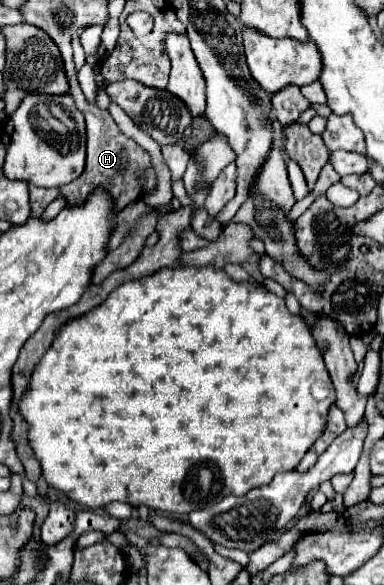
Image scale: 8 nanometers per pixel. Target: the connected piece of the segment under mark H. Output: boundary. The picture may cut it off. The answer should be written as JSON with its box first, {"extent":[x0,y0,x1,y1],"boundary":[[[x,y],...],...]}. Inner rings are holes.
{"extent":[61,74,151,210],"boundary":[[[69,74],[69,82],[71,82],[71,94],[77,102],[77,108],[83,110],[87,122],[87,166],[77,180],[61,188],[61,194],[67,196],[69,204],[81,204],[85,202],[87,194],[97,186],[109,186],[109,190],[113,190],[113,196],[117,198],[117,210],[123,210],[129,202],[137,200],[137,194],[141,194],[141,186],[137,186],[137,170],[141,170],[141,166],[149,166],[151,158],[137,142],[133,142],[119,130],[119,126],[115,124],[115,120],[107,110],[89,106],[85,102],[85,96],[81,94],[75,74]]]}

